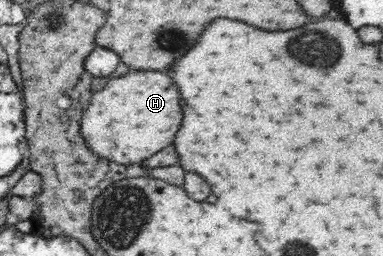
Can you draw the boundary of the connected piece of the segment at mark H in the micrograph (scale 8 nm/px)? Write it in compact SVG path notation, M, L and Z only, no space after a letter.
M132 71L124 77L108 81L108 85L101 91L92 94L90 103L80 120L80 134L94 154L98 154L110 162L129 166L134 163L142 164L150 155L154 155L160 149L164 149L166 145L170 145L176 131L180 129L180 123L182 123L180 93L178 93L174 81L160 71Z

